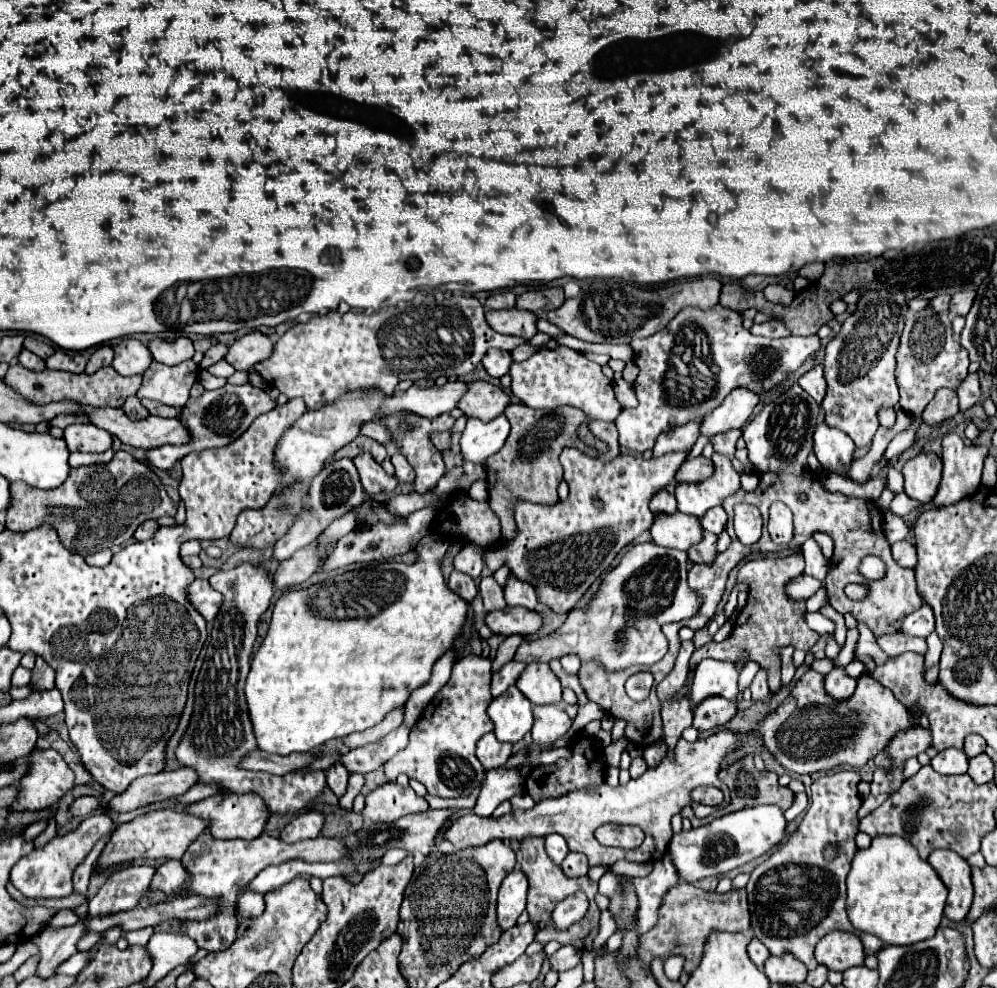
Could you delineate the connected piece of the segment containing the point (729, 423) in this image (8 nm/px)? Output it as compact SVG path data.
M744 389L732 391L732 395L728 395L728 399L724 399L724 403L716 407L716 411L708 415L708 419L702 421L700 435L712 439L718 433L740 429L748 421L758 401L760 401L758 395L752 395L752 391L744 391Z

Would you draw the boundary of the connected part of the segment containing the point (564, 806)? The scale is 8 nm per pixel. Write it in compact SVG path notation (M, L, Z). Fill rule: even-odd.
M718 731L706 739L698 739L694 743L688 743L684 739L678 741L676 745L676 761L670 763L664 759L658 769L646 771L638 779L630 779L626 787L608 787L606 783L602 787L586 787L572 791L560 799L544 799L536 803L528 811L510 811L508 815L500 819L492 817L478 817L474 813L468 813L452 823L452 827L446 831L446 839L452 841L458 849L464 847L476 847L484 845L494 839L502 841L524 841L526 837L546 837L550 833L558 833L566 839L570 851L584 853L588 857L590 865L614 865L620 859L626 861L636 861L636 863L652 863L660 859L670 843L672 837L672 827L670 819L672 815L680 813L682 807L690 805L694 809L696 817L708 817L716 809L722 809L730 804L730 790L721 782L718 777L720 763L724 757L732 751L740 749L740 735L738 731ZM721 784L724 799L722 805L718 807L704 807L692 799L692 789L700 785ZM602 823L628 823L628 825L640 825L642 831L646 833L646 839L642 843L642 851L614 851L610 847L604 847L596 841L594 831Z

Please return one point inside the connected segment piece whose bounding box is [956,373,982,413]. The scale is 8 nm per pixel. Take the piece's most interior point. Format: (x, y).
(969, 393)

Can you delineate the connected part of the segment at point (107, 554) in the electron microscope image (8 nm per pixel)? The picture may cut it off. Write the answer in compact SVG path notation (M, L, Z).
M103 549L98 553L88 555L85 559L86 563L90 566L102 567L107 565L112 559L113 553L110 549Z

